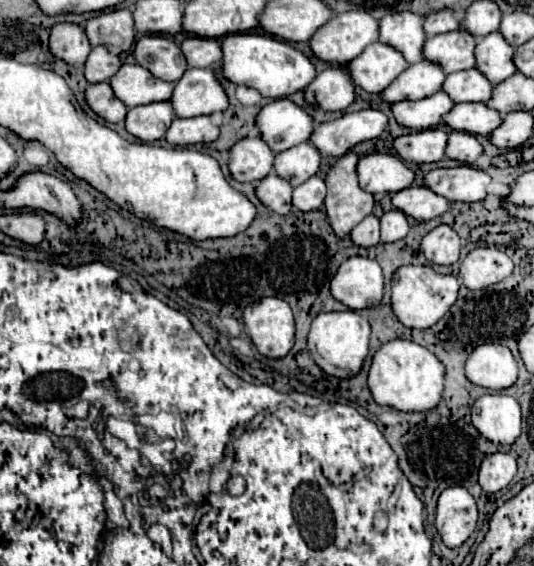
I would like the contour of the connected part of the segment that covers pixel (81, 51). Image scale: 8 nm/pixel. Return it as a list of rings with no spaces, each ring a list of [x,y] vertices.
[[[62,22],[50,30],[50,52],[66,64],[84,64],[92,46],[78,24]]]

